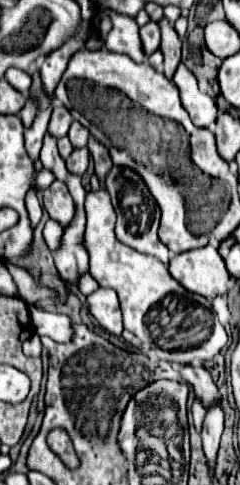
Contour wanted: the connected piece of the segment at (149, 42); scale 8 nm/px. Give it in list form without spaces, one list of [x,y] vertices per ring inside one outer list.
[[[149,21],[147,25],[141,27],[141,43],[143,43],[143,51],[145,57],[149,57],[151,53],[155,53],[159,49],[159,25],[155,21]]]

